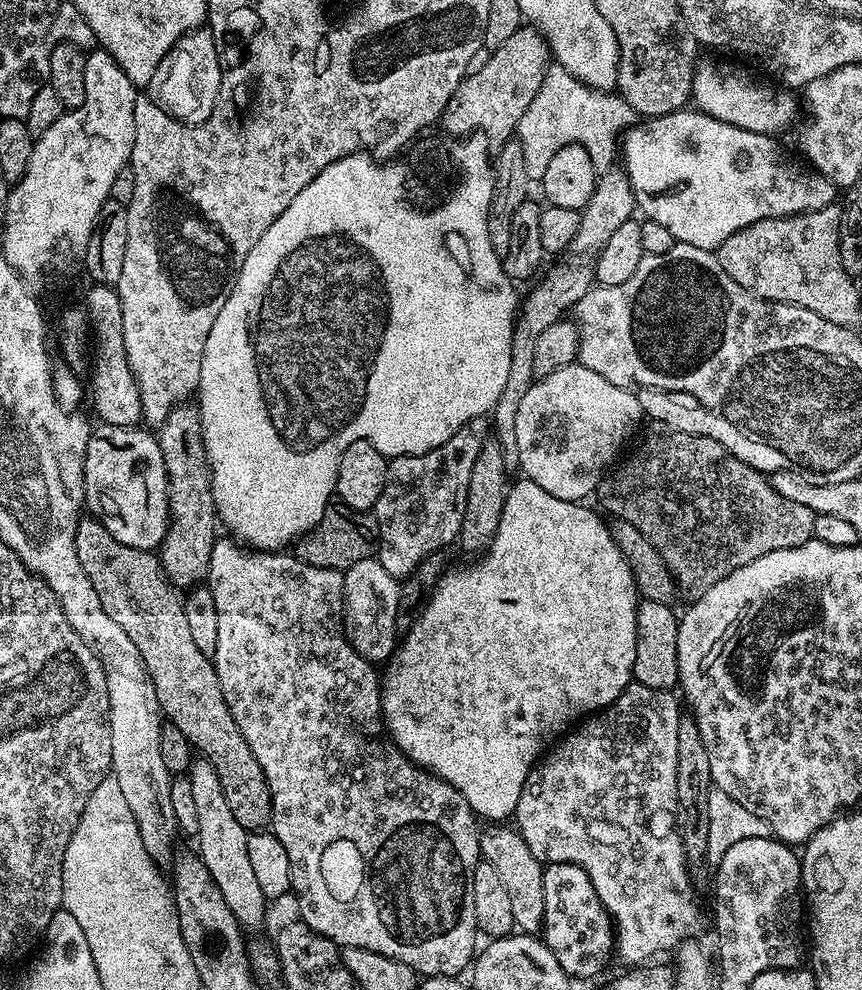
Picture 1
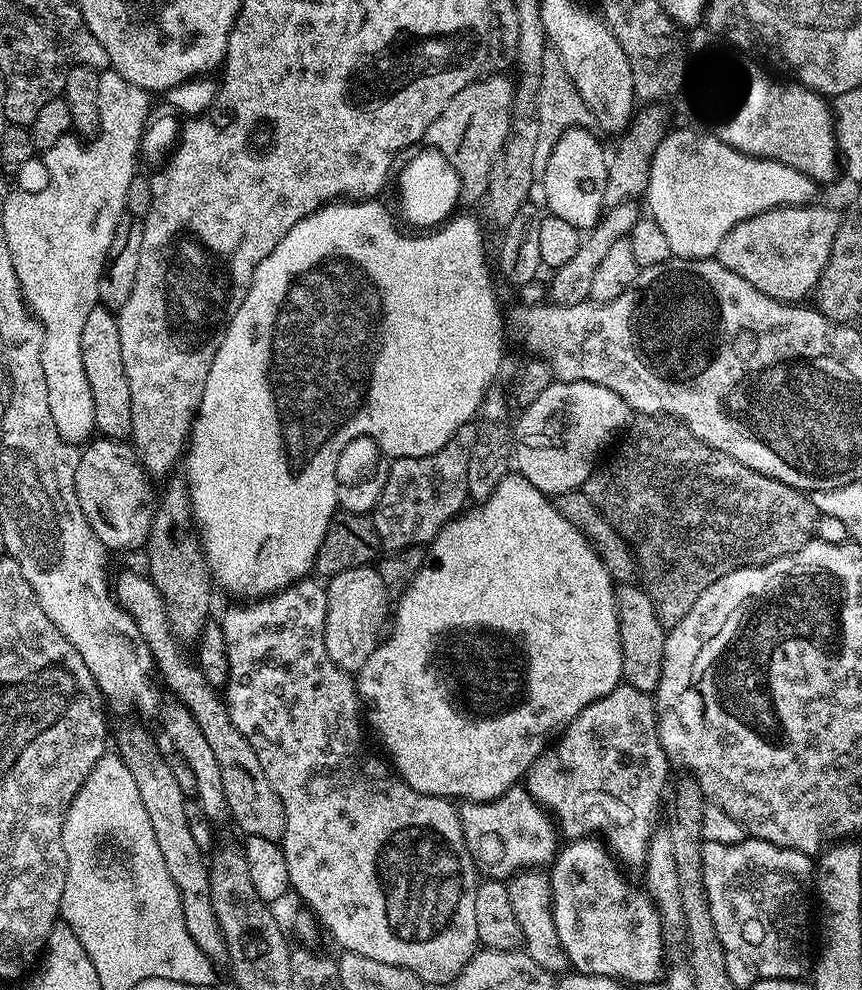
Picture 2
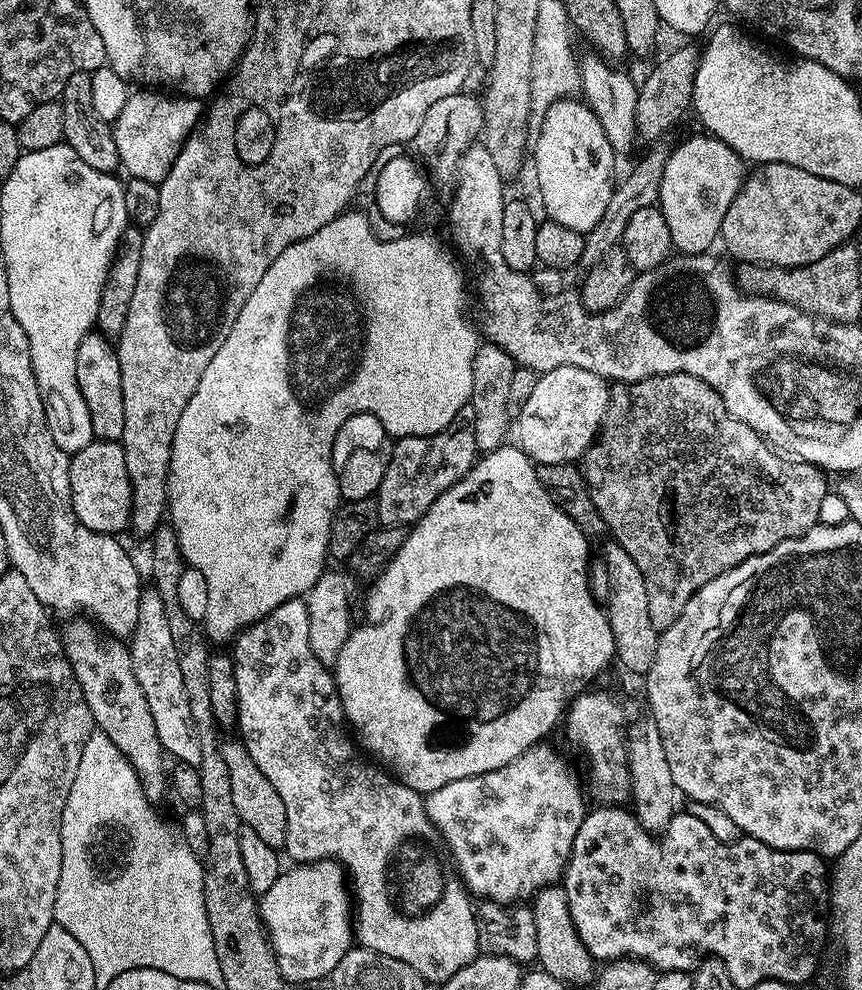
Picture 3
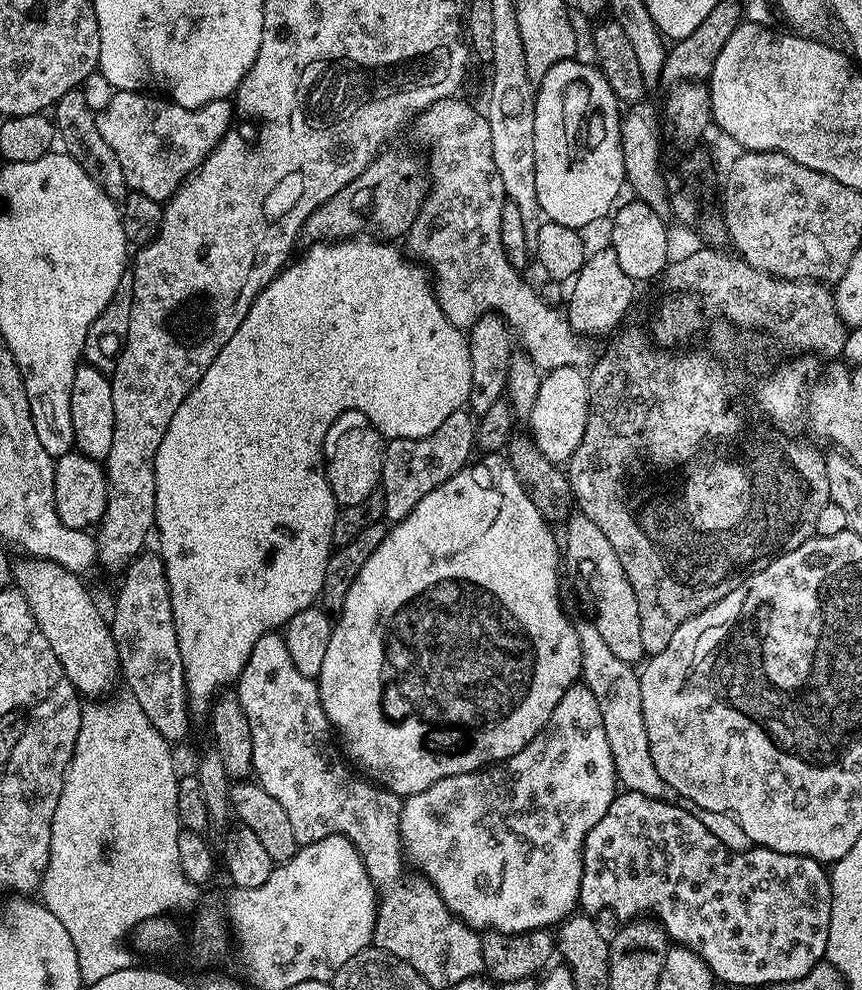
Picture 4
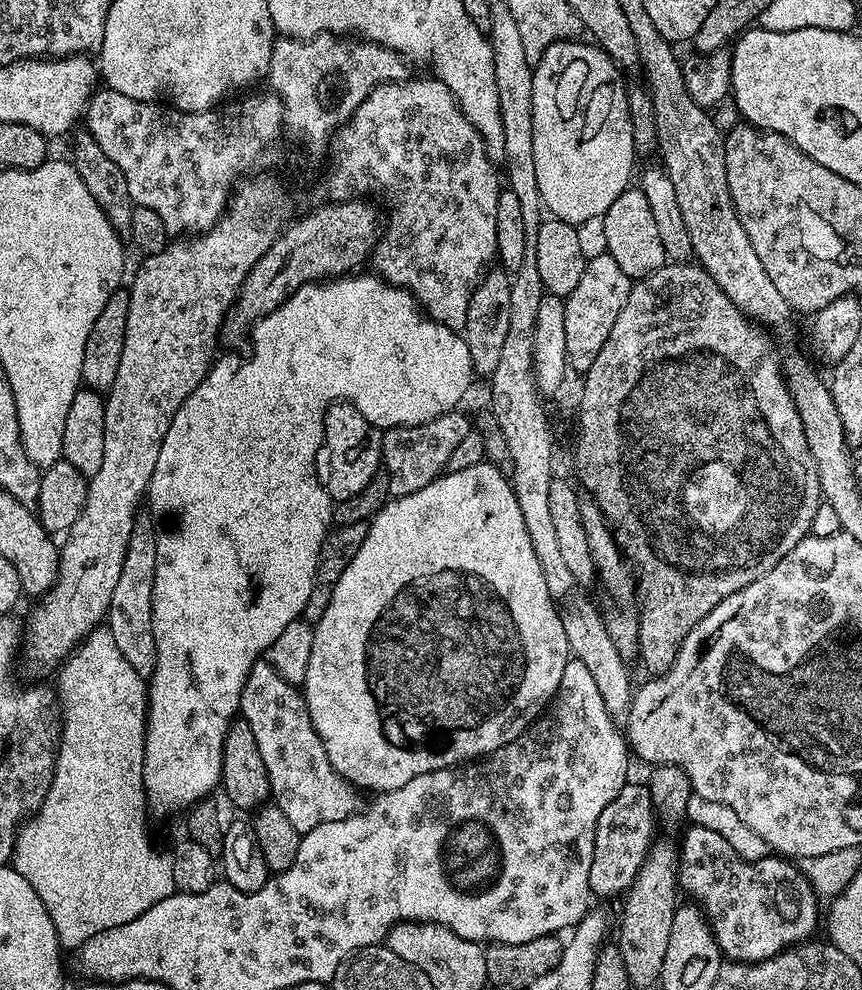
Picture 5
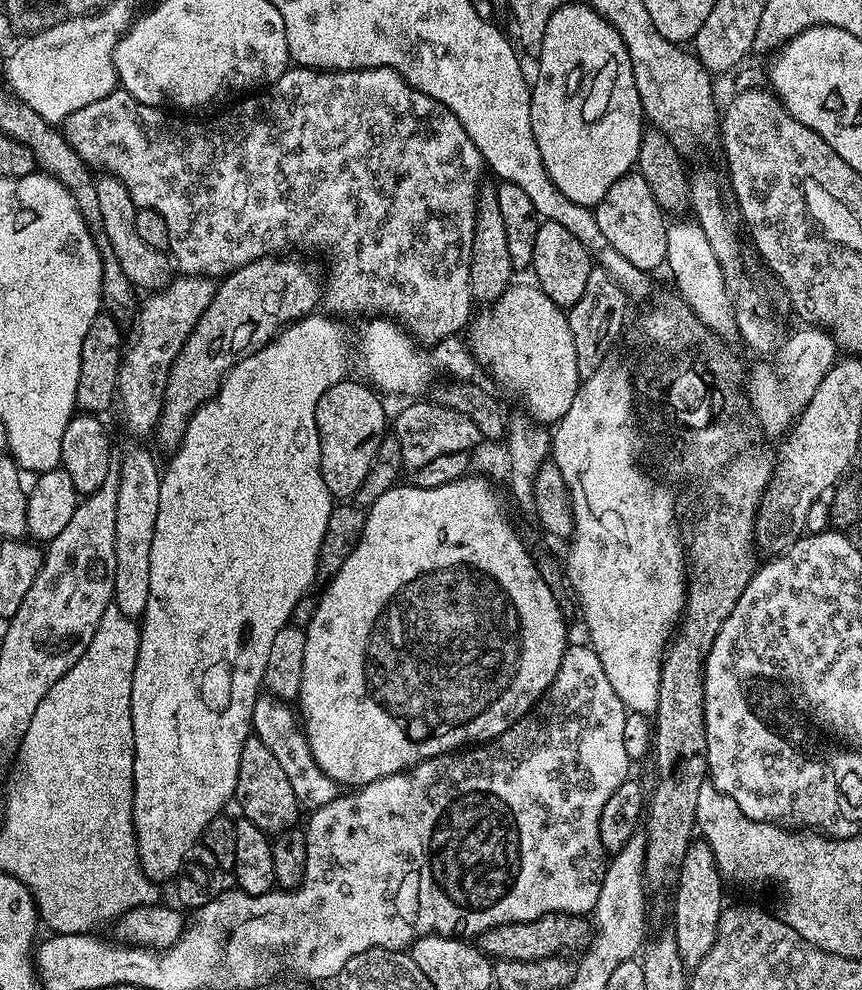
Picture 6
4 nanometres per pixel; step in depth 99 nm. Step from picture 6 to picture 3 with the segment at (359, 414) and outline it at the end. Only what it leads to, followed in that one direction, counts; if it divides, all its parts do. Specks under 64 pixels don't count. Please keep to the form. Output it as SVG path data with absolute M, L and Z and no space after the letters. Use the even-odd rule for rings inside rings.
M360 414L350 418L346 426L338 430L338 438L332 451L332 474L336 477L336 485L345 501L371 501L375 497L386 474L386 466L392 457L393 447L393 441L388 431L384 429L384 423L377 416Z

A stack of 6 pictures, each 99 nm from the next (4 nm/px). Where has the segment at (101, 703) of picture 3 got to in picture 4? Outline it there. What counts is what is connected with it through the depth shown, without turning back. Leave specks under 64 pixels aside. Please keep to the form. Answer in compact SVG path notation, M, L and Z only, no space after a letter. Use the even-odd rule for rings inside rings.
M20 558L12 564L11 583L16 591L21 592L34 614L34 622L38 622L38 630L46 634L46 642L50 642L50 650L58 654L58 662L62 662L62 670L66 670L66 678L84 698L104 698L117 687L120 676L120 663L118 662L118 646L114 646L112 629L106 616L100 613L94 597L88 593L81 577L75 572L58 566L58 562L38 560L35 558Z

